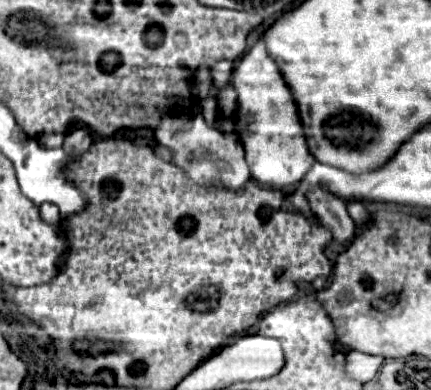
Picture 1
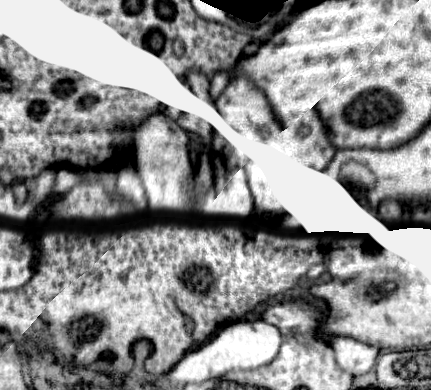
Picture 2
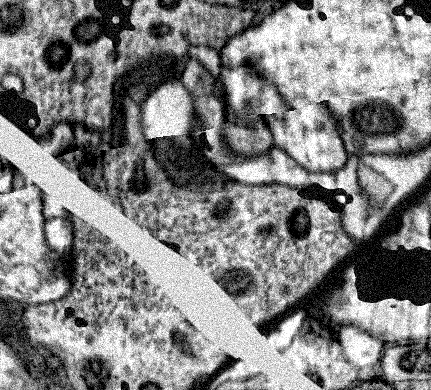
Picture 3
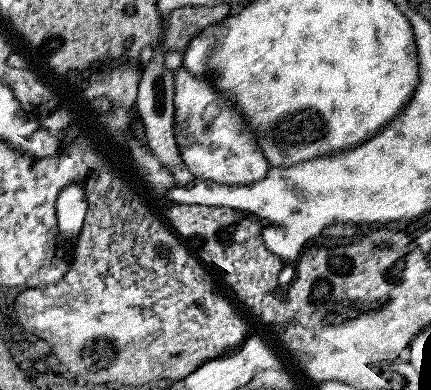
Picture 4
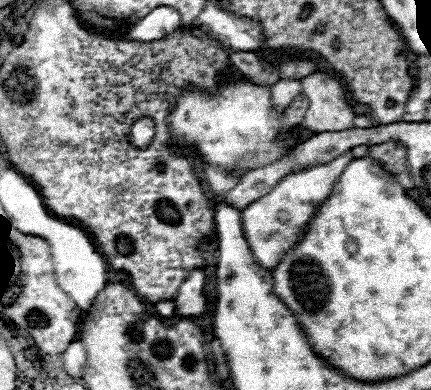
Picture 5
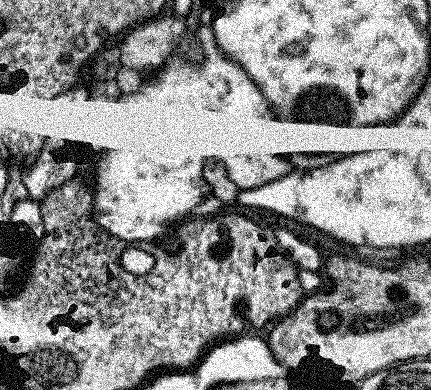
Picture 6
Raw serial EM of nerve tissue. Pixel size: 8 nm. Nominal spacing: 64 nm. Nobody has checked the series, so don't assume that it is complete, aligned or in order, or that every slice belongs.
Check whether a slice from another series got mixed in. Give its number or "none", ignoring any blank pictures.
none

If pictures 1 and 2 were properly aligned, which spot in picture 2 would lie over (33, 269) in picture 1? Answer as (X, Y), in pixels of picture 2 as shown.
(11, 273)

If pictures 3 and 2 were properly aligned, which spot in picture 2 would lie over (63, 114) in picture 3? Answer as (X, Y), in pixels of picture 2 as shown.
(46, 158)

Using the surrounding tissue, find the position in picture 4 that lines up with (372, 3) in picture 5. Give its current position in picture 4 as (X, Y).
(30, 4)

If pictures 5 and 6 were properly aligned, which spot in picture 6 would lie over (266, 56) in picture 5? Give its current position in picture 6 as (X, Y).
(94, 96)

